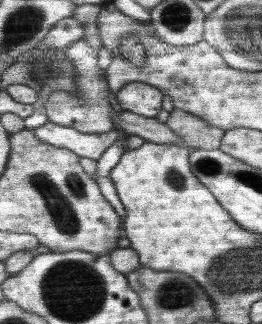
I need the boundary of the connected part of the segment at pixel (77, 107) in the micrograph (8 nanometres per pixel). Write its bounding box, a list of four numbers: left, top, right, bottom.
[45,40,115,133]

